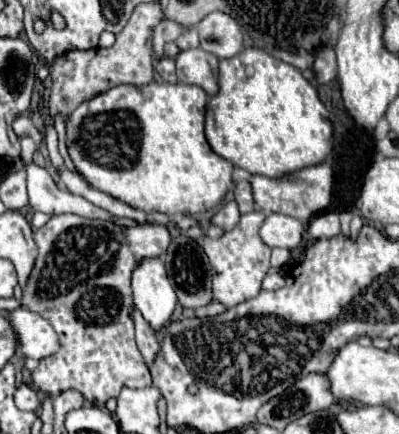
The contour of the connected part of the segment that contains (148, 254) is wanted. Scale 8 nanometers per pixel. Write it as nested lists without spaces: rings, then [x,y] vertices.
[[[76,214],[52,216],[40,230],[34,232],[34,242],[38,246],[38,258],[32,274],[22,292],[20,304],[40,316],[44,316],[56,330],[60,338],[60,350],[48,358],[42,358],[38,368],[32,372],[32,388],[54,398],[64,390],[78,390],[88,402],[104,408],[108,398],[118,398],[124,386],[146,388],[152,384],[150,370],[144,364],[136,340],[132,322],[132,270],[144,258],[158,258],[170,244],[170,232],[166,226],[158,224],[136,224],[120,226],[108,220],[90,220]]]

